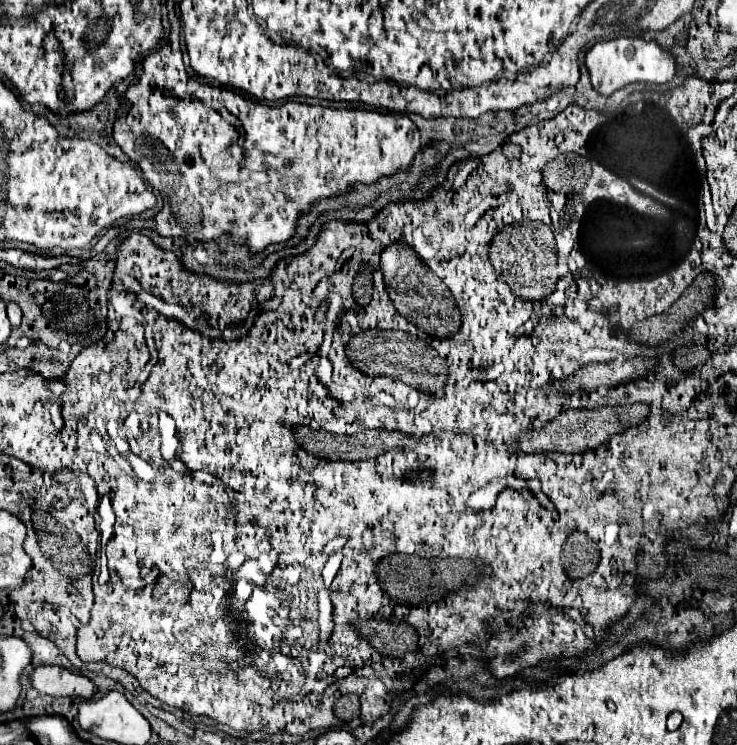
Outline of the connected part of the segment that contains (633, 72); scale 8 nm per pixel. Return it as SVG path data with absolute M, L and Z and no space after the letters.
M618 37L612 41L600 41L586 53L586 67L590 71L592 87L602 95L612 95L616 89L634 83L634 81L648 81L648 83L668 83L674 79L676 57L670 49L664 49L654 39L646 41L644 37Z

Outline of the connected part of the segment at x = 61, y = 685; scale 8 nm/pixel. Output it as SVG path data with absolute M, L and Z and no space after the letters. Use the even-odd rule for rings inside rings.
M42 665L30 673L30 685L44 695L52 697L80 697L94 695L92 681L80 671L70 671L56 665Z

